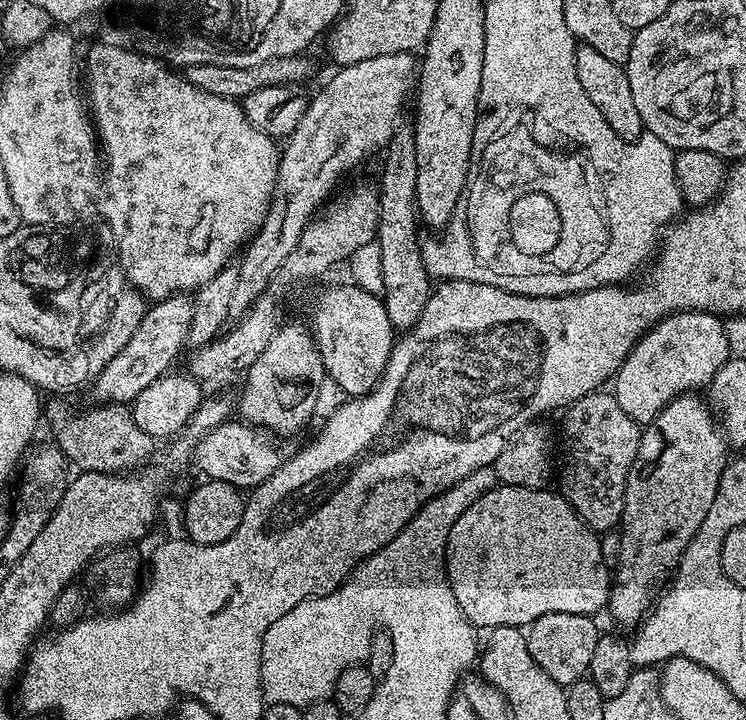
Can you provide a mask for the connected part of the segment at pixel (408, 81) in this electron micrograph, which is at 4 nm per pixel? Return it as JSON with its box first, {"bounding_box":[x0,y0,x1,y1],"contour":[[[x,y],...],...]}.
{"bounding_box":[230,52,418,317],"contour":[[[410,52],[366,58],[366,62],[346,64],[337,67],[335,71],[336,73],[325,82],[324,89],[316,97],[313,95],[309,99],[308,109],[302,114],[298,126],[294,126],[292,133],[283,141],[276,185],[272,191],[272,201],[268,204],[268,213],[255,236],[247,241],[238,260],[238,282],[234,289],[234,302],[230,302],[233,317],[243,316],[263,294],[274,274],[278,274],[282,262],[286,262],[286,257],[294,251],[294,246],[298,246],[298,238],[302,238],[306,226],[312,223],[318,209],[329,199],[327,196],[343,178],[344,172],[350,171],[355,164],[362,163],[364,156],[370,155],[375,148],[380,150],[387,145],[401,123],[400,111],[403,110],[404,103],[407,100],[409,103],[418,84],[418,60]]]}

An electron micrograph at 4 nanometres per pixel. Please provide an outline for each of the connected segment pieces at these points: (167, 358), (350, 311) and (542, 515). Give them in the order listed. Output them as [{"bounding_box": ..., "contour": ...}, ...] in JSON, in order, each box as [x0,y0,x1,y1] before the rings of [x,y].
[{"bounding_box":[90,295,192,404],"contour":[[[187,295],[171,296],[165,300],[155,301],[145,311],[138,330],[134,330],[134,338],[126,342],[110,360],[106,370],[98,374],[90,385],[93,401],[102,404],[128,404],[136,399],[150,382],[165,375],[168,368],[180,356],[180,351],[185,351],[190,334],[190,318],[192,317],[192,303]]]},{"bounding_box":[310,286,394,397],"contour":[[[355,286],[328,288],[316,300],[316,309],[312,312],[310,331],[312,337],[316,339],[327,379],[338,382],[338,386],[342,386],[345,397],[366,395],[384,377],[386,362],[392,353],[394,329],[390,318],[386,314],[384,301],[380,296],[367,293],[366,290]]]},{"bounding_box":[444,484,613,630],"contour":[[[500,484],[491,488],[482,498],[478,498],[478,502],[474,502],[474,506],[466,509],[462,518],[458,518],[458,522],[454,522],[448,535],[448,549],[444,555],[444,566],[448,569],[450,590],[454,590],[454,598],[458,598],[458,606],[462,610],[462,614],[477,629],[491,630],[502,626],[520,628],[542,618],[542,614],[554,614],[555,612],[595,617],[596,612],[603,613],[607,609],[608,594],[612,590],[613,577],[610,575],[609,561],[608,564],[604,561],[607,559],[600,545],[601,537],[580,521],[580,515],[565,502],[559,491],[548,491],[544,488],[523,488],[522,486]]]}]

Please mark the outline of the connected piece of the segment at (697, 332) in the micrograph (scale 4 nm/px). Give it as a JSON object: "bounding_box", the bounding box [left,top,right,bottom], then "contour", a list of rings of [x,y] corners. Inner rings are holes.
{"bounding_box":[614,312,730,426],"contour":[[[674,312],[659,320],[651,332],[630,350],[614,377],[614,395],[618,406],[641,426],[651,424],[663,408],[676,396],[707,389],[714,374],[730,358],[725,321],[713,312]]]}

